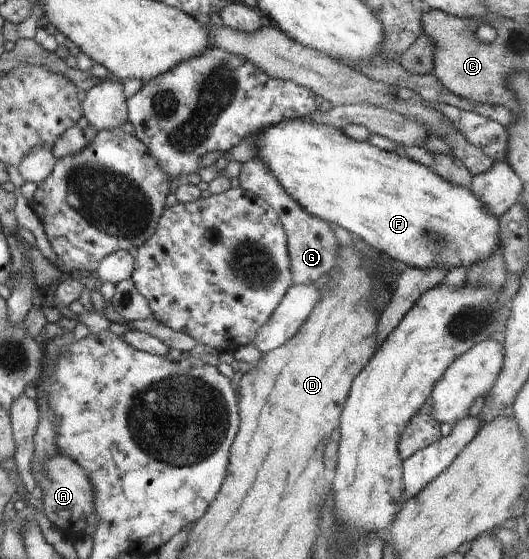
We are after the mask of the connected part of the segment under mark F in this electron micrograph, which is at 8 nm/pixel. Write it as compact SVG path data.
M311 118L308 119L295 119L289 121L281 121L281 123L275 125L269 125L267 129L259 132L255 135L255 158L265 163L265 167L270 169L273 173L273 177L277 177L277 181L283 185L287 190L287 193L302 204L302 208L311 215L320 217L323 221L333 224L335 223L343 229L347 229L349 233L355 238L358 238L367 244L373 246L377 251L389 255L391 259L397 259L401 263L405 263L408 267L415 269L439 269L439 266L445 266L446 268L459 267L463 265L468 271L469 265L477 263L477 261L485 261L491 257L491 253L495 253L501 248L500 245L500 232L498 217L493 217L492 213L489 213L481 201L473 195L470 187L455 185L452 181L445 181L442 177L439 177L434 170L414 162L407 156L397 155L395 152L383 151L381 149L375 149L369 142L360 142L350 137L347 137L342 130L329 127L329 125L319 125Z

